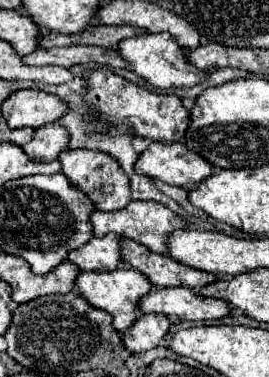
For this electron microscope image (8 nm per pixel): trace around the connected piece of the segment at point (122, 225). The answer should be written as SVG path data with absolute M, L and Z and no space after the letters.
M130 201L122 211L114 211L114 213L100 213L94 211L92 213L92 225L94 225L94 235L96 237L104 237L108 233L118 233L124 235L132 241L138 241L142 245L146 245L150 251L154 253L168 253L168 235L178 231L178 229L186 229L188 221L178 217L174 211L170 211L166 205L156 203L156 201Z

